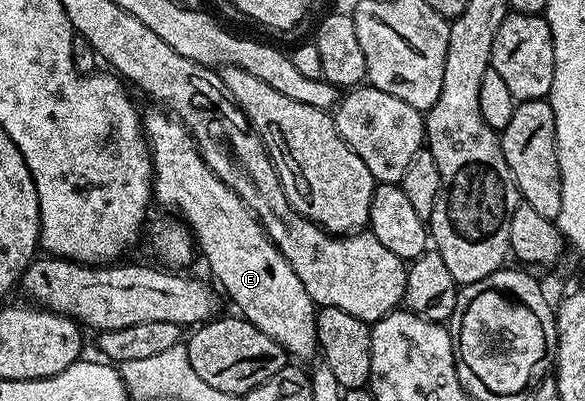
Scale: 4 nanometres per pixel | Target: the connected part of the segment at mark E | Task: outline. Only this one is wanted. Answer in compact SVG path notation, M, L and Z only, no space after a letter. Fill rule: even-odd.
M163 110L152 111L156 112L143 113L142 123L152 153L155 199L161 200L164 204L173 204L180 211L179 219L188 225L188 230L198 245L199 255L200 252L204 255L204 260L212 271L211 279L219 285L227 299L229 296L240 307L237 308L239 315L254 326L258 326L262 334L274 338L274 342L281 344L284 351L293 357L312 355L315 357L318 352L316 342L318 305L310 298L310 294L306 294L302 278L294 274L294 266L286 262L286 258L280 253L278 246L274 246L274 242L260 225L260 219L248 209L246 202L242 202L242 198L238 198L238 194L234 194L234 190L230 190L230 186L226 186L226 182L222 182L222 178L218 178L218 174L214 174L214 170L210 170L210 166L204 164L199 148L183 124Z

